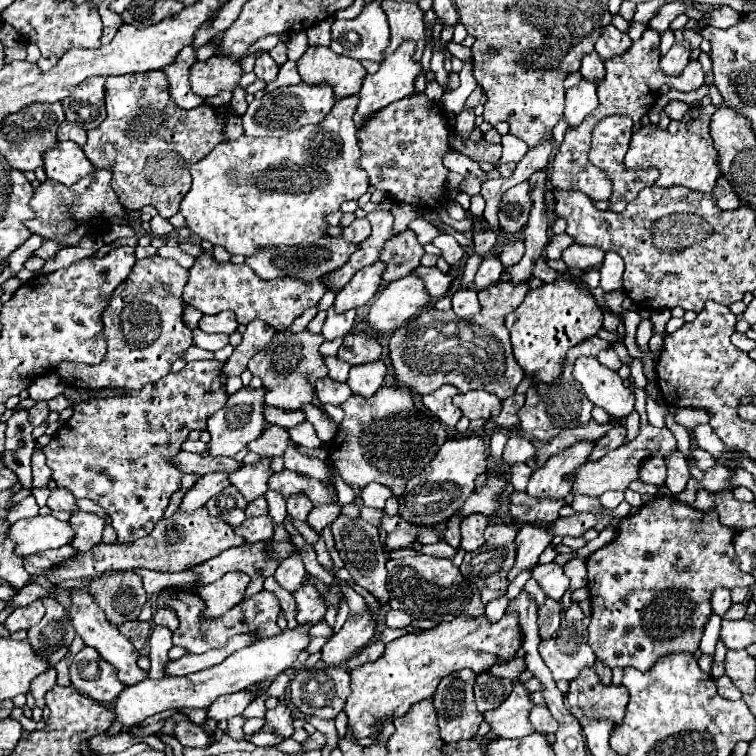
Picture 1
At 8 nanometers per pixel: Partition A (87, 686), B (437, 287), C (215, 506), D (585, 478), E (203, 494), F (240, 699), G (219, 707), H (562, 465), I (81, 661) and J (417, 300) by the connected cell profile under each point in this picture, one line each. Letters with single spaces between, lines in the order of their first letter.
A I
B
C
D
E
F G
H
J

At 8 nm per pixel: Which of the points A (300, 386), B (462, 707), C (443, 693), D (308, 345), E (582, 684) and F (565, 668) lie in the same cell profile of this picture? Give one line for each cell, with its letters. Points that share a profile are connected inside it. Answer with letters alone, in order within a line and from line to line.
A D
B C
E
F

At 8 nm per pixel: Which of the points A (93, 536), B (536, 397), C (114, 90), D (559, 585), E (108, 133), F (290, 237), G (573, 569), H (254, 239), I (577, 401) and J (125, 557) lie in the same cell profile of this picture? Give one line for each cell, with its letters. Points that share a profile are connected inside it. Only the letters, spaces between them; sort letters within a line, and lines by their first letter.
A
B I
C E
D
F H
G
J

